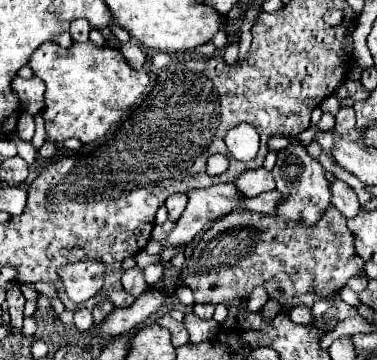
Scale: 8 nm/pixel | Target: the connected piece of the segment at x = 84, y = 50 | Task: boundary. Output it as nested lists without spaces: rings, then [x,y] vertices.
[[[77,18],[71,22],[71,34],[75,40],[71,48],[65,50],[53,42],[45,42],[29,58],[35,76],[47,86],[43,110],[47,136],[59,144],[69,138],[81,142],[99,140],[111,126],[115,126],[115,122],[127,118],[149,84],[147,72],[133,70],[117,48],[93,46],[89,42],[89,30],[89,22]]]

